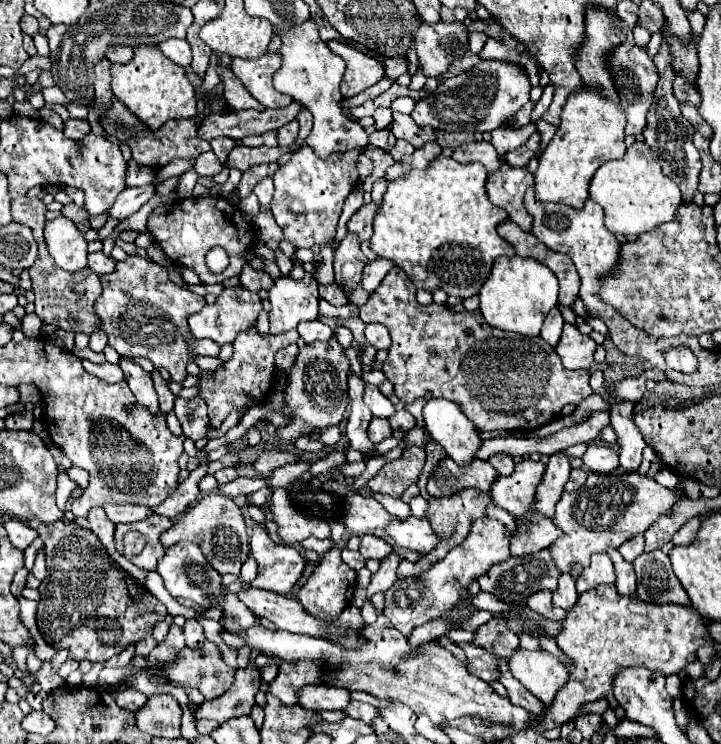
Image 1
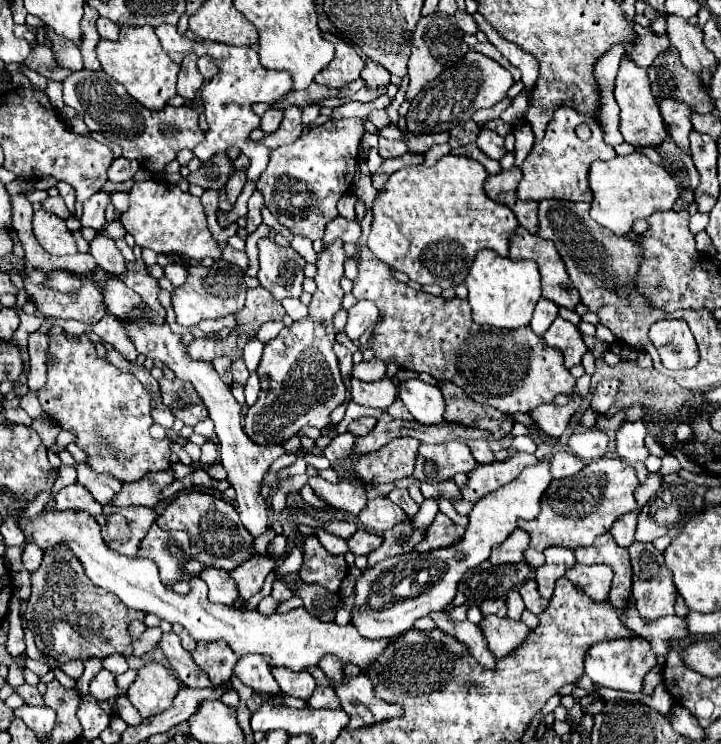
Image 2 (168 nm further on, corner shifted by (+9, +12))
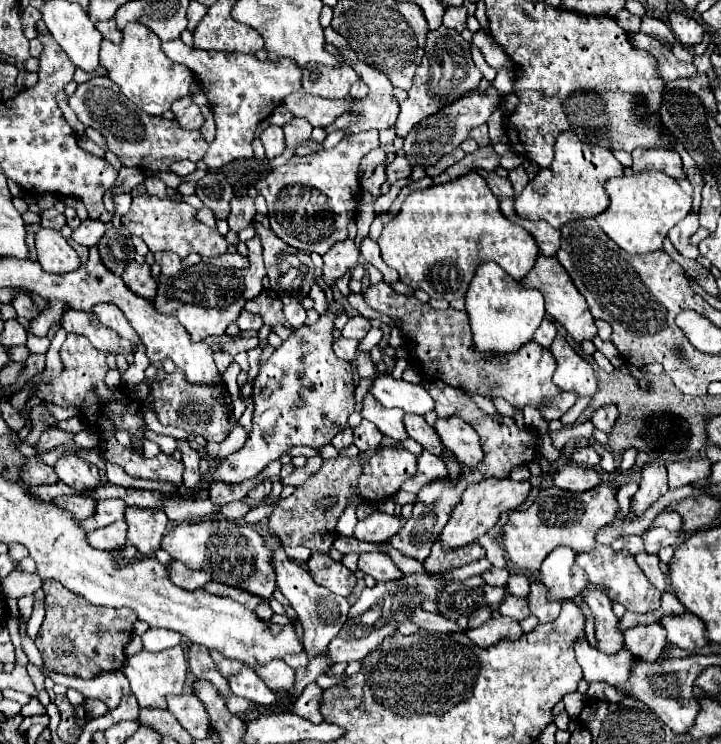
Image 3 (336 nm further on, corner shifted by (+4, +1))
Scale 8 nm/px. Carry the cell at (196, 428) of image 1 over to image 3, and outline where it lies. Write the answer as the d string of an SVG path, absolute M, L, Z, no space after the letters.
M180 371L166 375L162 381L152 381L152 395L156 405L156 417L162 425L184 429L188 435L202 435L206 441L224 441L230 431L228 411L220 403L220 387L190 385Z

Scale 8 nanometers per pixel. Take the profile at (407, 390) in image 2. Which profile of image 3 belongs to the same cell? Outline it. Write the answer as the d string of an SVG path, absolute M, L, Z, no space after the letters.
M380 375L372 383L372 395L384 407L400 407L404 413L426 417L434 411L434 399L422 385L412 385L402 379L392 379L392 375Z

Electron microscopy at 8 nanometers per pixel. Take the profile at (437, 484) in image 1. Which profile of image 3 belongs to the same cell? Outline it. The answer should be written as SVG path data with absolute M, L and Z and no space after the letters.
M424 449L418 455L418 471L416 471L416 475L412 479L408 479L402 485L402 489L410 491L410 493L418 493L420 487L424 487L424 485L428 485L428 483L432 483L436 479L448 479L446 463L440 457L436 457L430 451Z

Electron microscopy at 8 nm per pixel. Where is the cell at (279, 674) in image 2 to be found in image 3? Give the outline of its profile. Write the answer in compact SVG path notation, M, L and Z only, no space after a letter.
M272 661L264 667L256 667L256 673L274 691L284 691L290 695L292 691L296 691L296 671L284 661Z

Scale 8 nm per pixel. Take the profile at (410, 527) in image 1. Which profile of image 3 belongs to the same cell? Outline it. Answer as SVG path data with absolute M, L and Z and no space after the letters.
M372 513L364 521L358 521L354 529L354 537L360 541L368 543L378 543L378 541L388 541L392 535L396 535L402 527L402 521L396 515L388 513Z

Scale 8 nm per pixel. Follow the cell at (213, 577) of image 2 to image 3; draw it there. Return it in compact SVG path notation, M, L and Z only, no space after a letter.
M172 561L170 569L170 579L172 583L176 583L178 587L182 589L188 589L188 591L196 591L196 589L204 589L204 585L208 581L212 581L212 575L208 575L206 571L194 571L194 569L188 569L186 565L182 565L180 561Z

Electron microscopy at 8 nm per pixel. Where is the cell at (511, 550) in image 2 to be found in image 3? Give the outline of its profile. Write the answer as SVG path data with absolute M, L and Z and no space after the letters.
M490 567L488 571L482 573L484 581L488 585L494 585L494 587L500 587L500 585L506 585L508 577L510 577L510 571L508 569L500 569L500 567Z

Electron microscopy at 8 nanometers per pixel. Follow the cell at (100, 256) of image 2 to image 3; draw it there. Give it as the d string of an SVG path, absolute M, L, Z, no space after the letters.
M132 261L126 269L124 269L124 275L122 275L122 281L126 283L126 287L130 291L134 291L136 295L144 297L144 299L150 299L154 301L156 297L156 283L150 275L150 267L146 265L140 265L136 261Z

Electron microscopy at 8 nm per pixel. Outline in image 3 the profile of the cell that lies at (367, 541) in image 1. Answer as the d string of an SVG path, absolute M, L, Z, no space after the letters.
M378 551L360 553L358 569L362 573L366 573L366 575L372 575L376 581L386 581L386 579L402 577L402 571L394 565L394 561L386 553L378 553Z

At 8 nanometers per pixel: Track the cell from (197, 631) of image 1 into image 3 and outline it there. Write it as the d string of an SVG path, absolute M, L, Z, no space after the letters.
M190 645L188 647L188 667L190 667L192 675L208 679L226 697L232 695L228 691L228 681L216 671L214 661L212 661L212 657L210 657L210 653L208 653L206 647L200 647L200 645Z

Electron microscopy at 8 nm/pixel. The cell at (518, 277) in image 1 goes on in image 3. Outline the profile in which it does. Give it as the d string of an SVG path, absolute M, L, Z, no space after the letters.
M482 263L466 293L466 313L470 315L472 339L480 351L512 353L528 343L534 331L546 317L544 297L536 289L520 287L520 281L512 279L496 263Z

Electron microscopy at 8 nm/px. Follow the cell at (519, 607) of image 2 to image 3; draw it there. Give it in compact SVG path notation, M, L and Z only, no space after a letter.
M512 575L508 579L508 591L510 595L516 595L516 597L526 597L528 595L528 579L524 575Z

